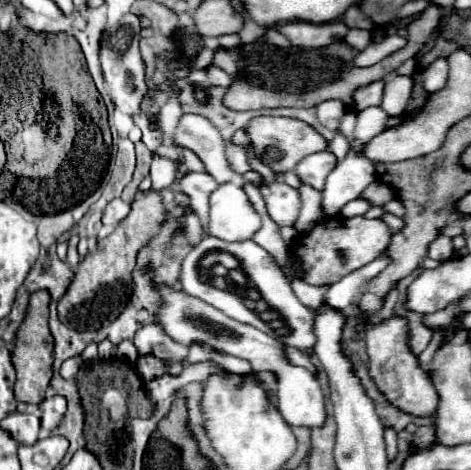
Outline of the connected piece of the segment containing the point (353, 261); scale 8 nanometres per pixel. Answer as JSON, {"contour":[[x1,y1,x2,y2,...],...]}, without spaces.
{"contour":[[331,217,319,221,307,235,299,235,293,243,291,251,293,257,301,263,305,271,303,281,309,285,331,285,337,283,341,277,361,269,363,265,377,259,391,239,391,229,379,219,365,219,365,217]]}

